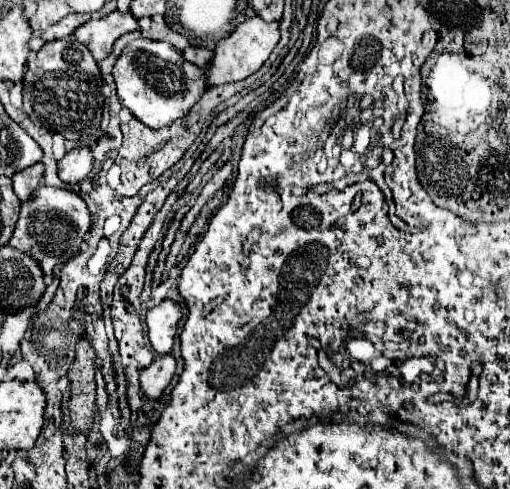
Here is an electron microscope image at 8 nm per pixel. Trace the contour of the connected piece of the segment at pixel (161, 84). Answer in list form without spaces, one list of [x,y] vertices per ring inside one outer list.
[[[147,38],[133,40],[123,48],[113,66],[113,80],[121,104],[149,128],[163,128],[173,120],[183,118],[183,114],[187,114],[207,90],[203,68],[183,60],[183,54],[169,42]]]

